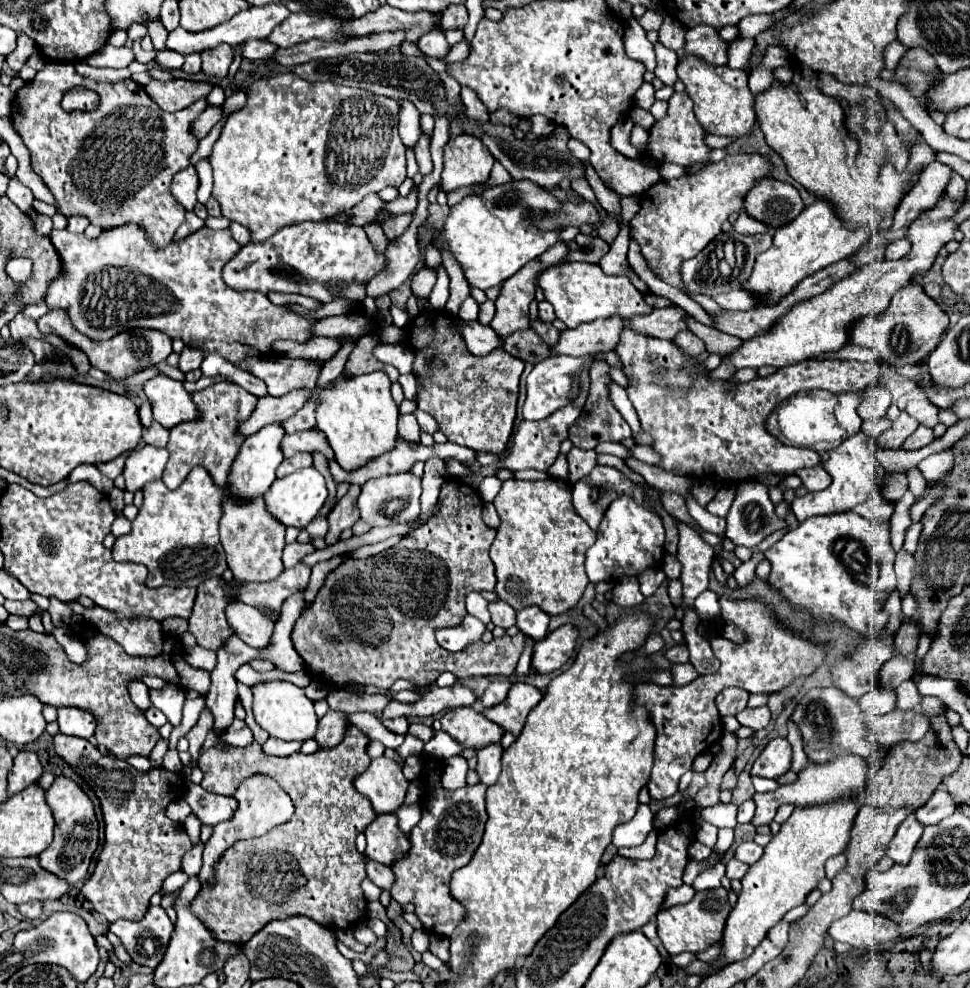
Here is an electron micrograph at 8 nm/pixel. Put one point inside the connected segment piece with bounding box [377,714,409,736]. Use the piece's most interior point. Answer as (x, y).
(399, 725)

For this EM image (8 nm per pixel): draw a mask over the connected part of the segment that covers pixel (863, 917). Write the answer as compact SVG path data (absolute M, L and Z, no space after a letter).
M851 912L831 924L829 936L853 948L875 948L899 936L899 926L889 918L869 912Z

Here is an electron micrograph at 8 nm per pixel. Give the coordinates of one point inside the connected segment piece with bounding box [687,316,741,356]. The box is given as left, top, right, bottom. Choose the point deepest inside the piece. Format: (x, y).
(716, 341)

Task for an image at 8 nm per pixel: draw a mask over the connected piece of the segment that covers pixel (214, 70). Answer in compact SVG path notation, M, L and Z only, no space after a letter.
M217 46L213 50L205 50L201 54L203 58L203 72L207 76L225 78L229 72L229 66L233 62L233 48L231 46Z

